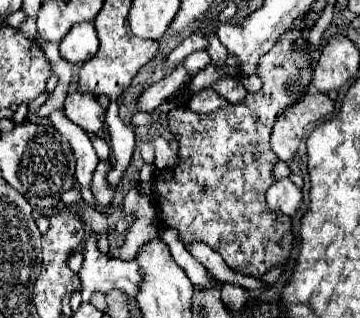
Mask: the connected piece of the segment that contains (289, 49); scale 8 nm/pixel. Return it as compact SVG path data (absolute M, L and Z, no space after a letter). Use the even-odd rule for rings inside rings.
M307 16L293 22L285 36L281 36L265 56L261 56L255 74L261 78L263 86L257 94L247 94L239 104L231 104L225 108L217 108L197 122L195 112L185 106L177 106L167 114L169 130L179 142L179 162L171 170L157 170L153 174L153 192L151 198L159 208L159 218L167 228L177 230L179 240L189 248L193 242L205 242L215 252L221 254L225 264L243 276L257 276L261 278L267 270L275 266L283 266L293 250L293 224L291 218L273 212L265 204L265 192L275 182L273 166L279 162L275 152L269 146L269 136L273 130L275 120L283 114L283 110L297 100L301 100L311 84L315 48L309 46L307 36L303 30L307 26ZM303 38L303 44L297 40Z

